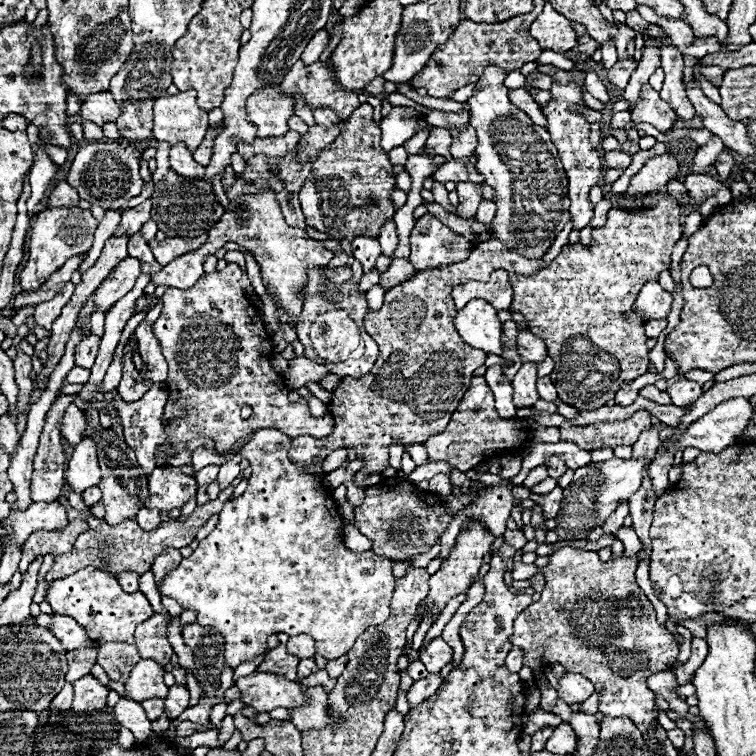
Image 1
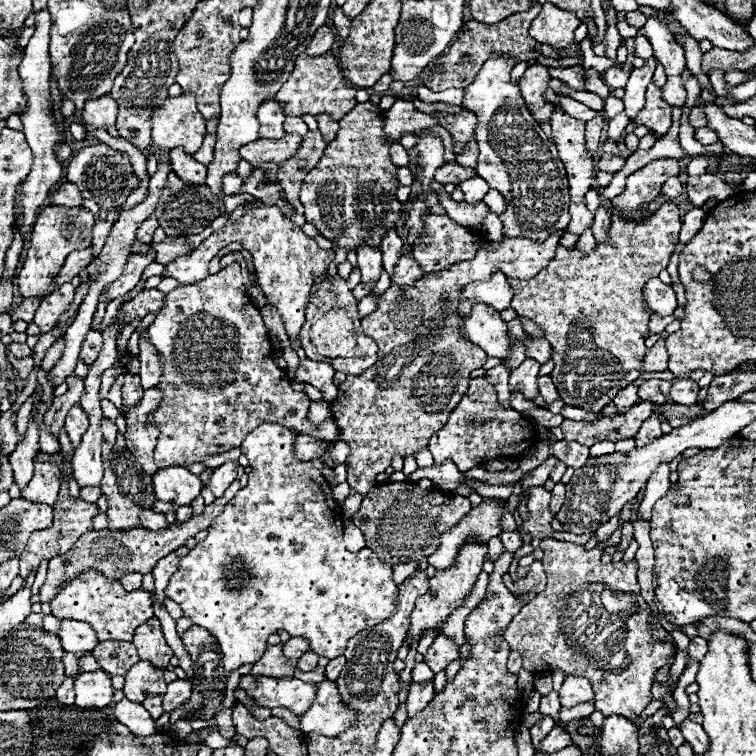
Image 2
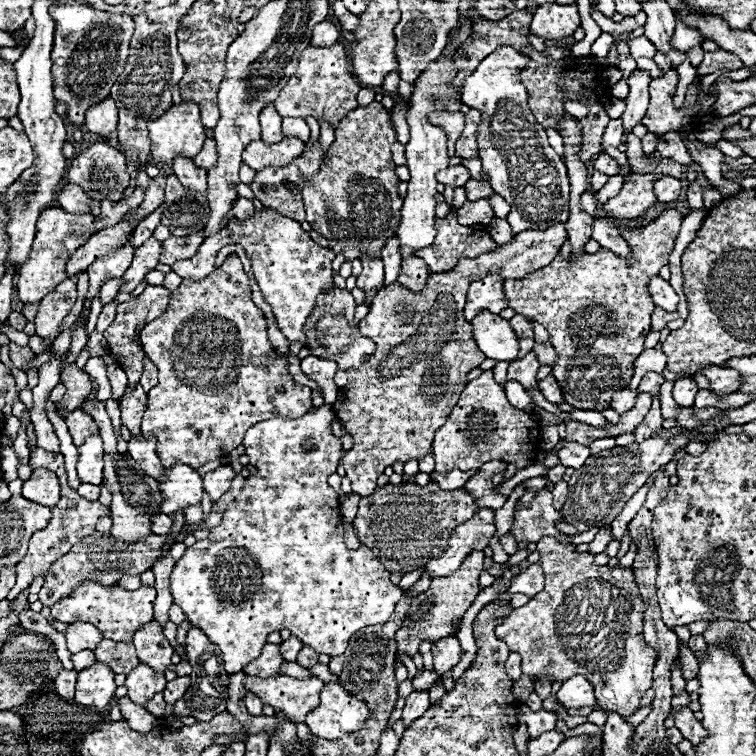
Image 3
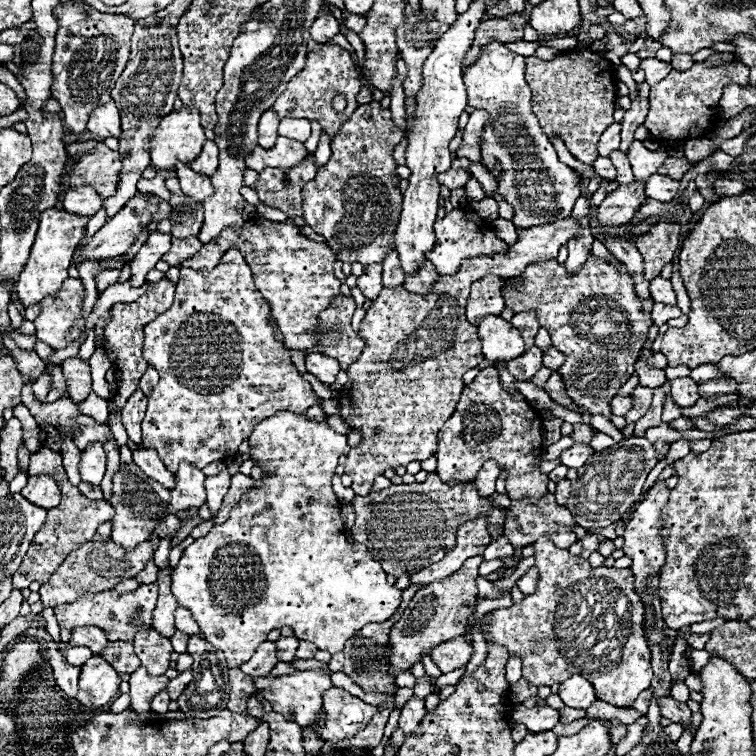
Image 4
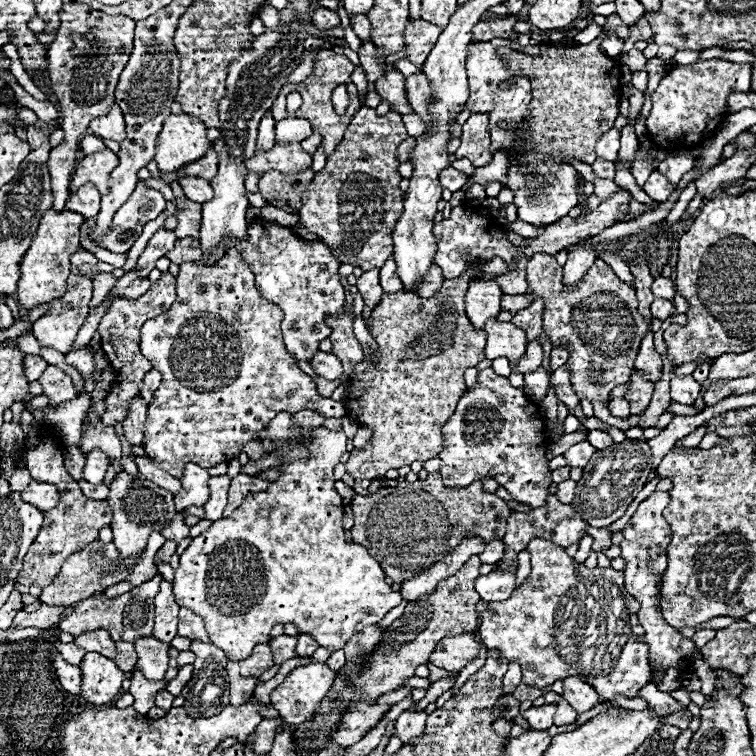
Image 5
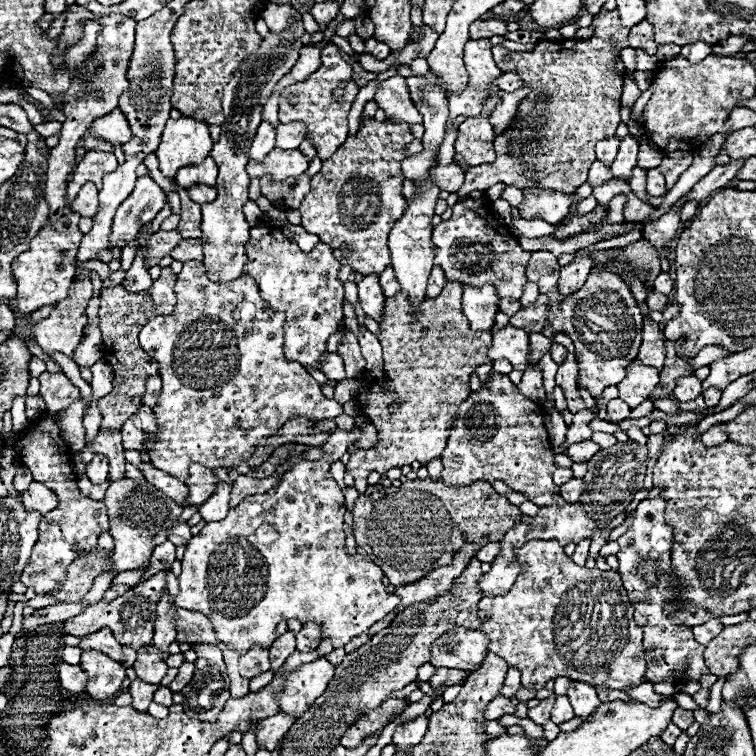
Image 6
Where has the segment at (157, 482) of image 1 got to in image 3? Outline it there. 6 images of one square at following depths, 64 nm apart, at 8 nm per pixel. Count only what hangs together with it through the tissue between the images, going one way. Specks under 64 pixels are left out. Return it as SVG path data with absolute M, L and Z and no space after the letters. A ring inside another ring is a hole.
M186 464L166 468L164 480L158 480L158 484L164 494L164 504L160 504L160 512L164 514L174 514L178 508L186 508L202 500L202 476Z

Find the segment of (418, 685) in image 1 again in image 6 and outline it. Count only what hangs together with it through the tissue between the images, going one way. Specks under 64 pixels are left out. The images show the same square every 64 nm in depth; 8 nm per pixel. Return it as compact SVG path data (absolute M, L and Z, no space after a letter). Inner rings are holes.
M424 714L412 718L410 722L404 722L404 726L396 728L396 732L392 736L392 742L396 744L396 750L402 752L402 750L408 750L408 748L416 746L422 740L422 736L426 734L426 728L428 728L428 718Z

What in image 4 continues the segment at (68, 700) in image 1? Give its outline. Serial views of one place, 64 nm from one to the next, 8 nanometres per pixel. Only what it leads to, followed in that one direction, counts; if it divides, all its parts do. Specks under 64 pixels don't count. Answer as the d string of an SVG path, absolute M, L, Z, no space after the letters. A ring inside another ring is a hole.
M29 627L24 632L26 636L39 636L42 637L47 643L46 650L48 650L48 658L50 658L50 664L52 664L52 670L54 670L54 678L56 678L56 684L60 686L60 690L64 694L68 694L70 698L76 696L78 692L78 676L80 676L80 668L76 666L70 666L62 660L58 648L56 648L56 642L52 640L51 635L44 629L39 630Z

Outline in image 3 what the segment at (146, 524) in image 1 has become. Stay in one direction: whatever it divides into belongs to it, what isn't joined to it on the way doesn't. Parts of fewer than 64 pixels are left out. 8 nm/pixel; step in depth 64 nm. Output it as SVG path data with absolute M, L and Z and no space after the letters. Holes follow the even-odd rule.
M164 514L152 518L152 532L154 534L166 534L166 532L170 532L170 526L172 526L172 520Z

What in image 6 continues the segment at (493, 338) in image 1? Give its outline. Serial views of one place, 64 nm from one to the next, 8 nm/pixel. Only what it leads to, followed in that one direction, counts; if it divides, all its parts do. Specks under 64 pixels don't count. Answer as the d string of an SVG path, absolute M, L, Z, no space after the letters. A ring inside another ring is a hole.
M504 326L500 330L490 330L492 332L492 344L488 348L490 360L508 360L516 370L526 370L526 356L528 356L528 332L522 328L514 326Z

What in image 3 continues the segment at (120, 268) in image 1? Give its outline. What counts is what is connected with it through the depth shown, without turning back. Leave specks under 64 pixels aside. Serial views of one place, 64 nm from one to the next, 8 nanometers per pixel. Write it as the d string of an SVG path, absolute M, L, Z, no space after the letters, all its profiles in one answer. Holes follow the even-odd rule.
M156 238L146 240L136 252L134 252L134 260L130 264L130 268L126 270L126 274L122 276L122 286L118 288L118 292L132 292L140 280L146 276L148 270L152 270L158 264L158 256L162 252L162 242L158 242Z

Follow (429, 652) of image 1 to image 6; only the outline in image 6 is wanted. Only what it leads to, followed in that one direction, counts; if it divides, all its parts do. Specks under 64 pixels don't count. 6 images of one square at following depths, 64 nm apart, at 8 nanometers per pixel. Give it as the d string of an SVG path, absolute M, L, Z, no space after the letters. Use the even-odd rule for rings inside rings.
M458 628L450 634L440 636L432 644L430 664L436 668L460 668L474 670L480 668L488 650L486 634L478 630Z

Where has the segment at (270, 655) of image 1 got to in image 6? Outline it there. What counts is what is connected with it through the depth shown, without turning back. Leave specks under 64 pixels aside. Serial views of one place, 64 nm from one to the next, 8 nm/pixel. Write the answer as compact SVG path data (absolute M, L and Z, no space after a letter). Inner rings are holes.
M256 646L256 648L250 648L244 656L240 656L240 676L254 678L266 670L270 670L266 648Z

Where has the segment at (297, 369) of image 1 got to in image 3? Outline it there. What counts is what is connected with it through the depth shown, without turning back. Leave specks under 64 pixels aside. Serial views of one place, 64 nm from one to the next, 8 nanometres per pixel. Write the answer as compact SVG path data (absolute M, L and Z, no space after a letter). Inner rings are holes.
M308 356L302 360L302 374L306 374L310 380L314 380L320 386L326 404L334 404L338 396L338 388L334 384L336 370L338 366L332 360L322 360L314 356Z

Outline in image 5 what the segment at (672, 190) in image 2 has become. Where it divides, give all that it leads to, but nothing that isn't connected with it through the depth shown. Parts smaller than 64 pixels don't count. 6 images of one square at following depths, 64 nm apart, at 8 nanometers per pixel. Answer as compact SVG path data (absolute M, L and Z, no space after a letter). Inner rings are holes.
M652 172L650 178L646 180L646 184L642 186L642 190L644 190L652 200L656 200L656 202L668 200L674 188L676 188L676 186L672 186L672 184L668 182L668 178L662 176L660 172Z

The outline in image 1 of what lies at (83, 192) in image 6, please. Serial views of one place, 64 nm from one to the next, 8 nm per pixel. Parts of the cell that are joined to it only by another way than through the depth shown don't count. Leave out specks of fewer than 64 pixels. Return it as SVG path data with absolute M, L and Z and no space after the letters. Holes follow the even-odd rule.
M58 182L50 190L50 194L46 198L46 204L48 204L48 208L60 208L60 206L70 206L70 204L76 206L78 200L80 200L78 192L68 182Z

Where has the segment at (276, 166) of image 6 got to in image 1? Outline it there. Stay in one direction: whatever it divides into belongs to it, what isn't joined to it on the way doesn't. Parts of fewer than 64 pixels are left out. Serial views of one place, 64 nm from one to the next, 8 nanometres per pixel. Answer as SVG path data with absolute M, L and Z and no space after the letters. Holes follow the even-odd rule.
M286 132L282 137L256 138L253 142L236 142L238 152L242 158L250 158L254 154L266 154L266 156L286 156L292 148L296 148L300 140L298 132Z

